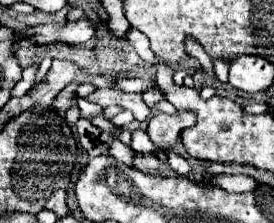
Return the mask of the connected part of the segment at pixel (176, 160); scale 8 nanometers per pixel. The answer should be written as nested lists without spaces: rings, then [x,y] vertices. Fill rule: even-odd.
[[[167,150],[167,156],[169,156],[169,166],[171,166],[177,174],[185,176],[185,174],[187,174],[187,168],[189,168],[189,162],[187,162],[183,156],[175,154],[173,150]]]

